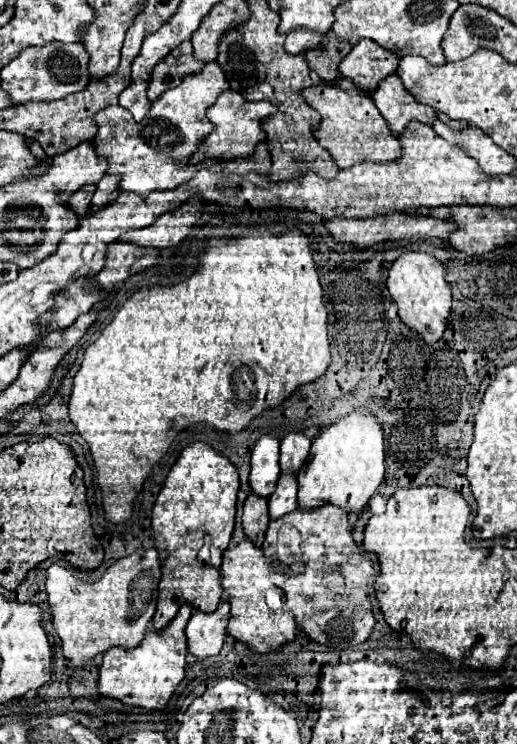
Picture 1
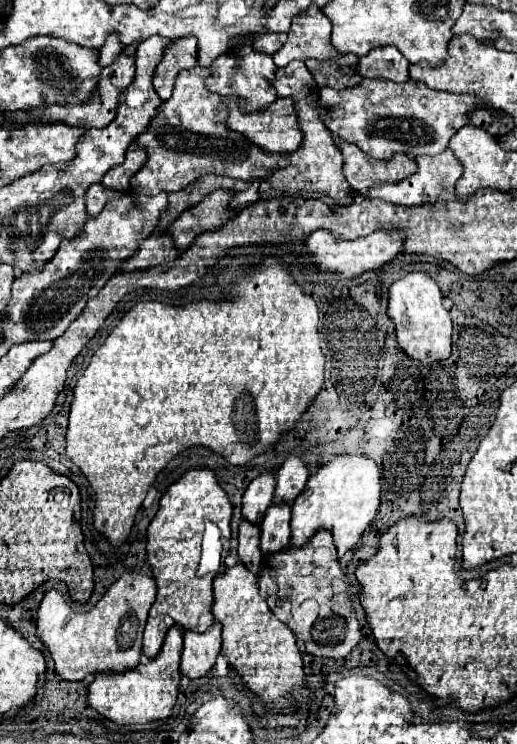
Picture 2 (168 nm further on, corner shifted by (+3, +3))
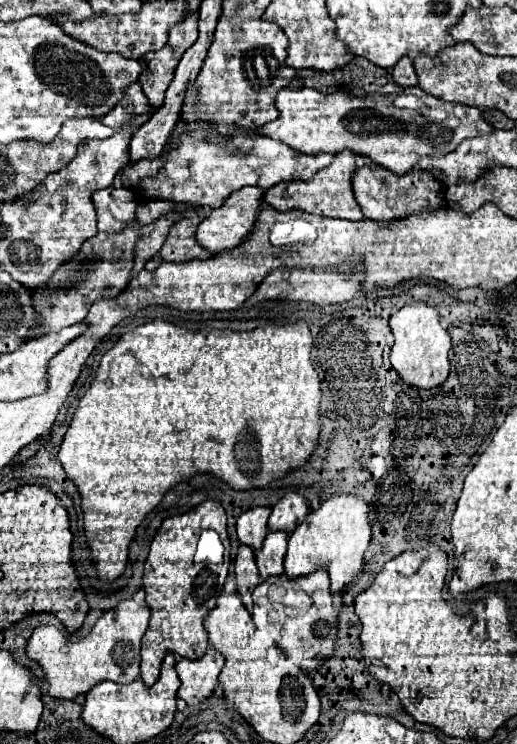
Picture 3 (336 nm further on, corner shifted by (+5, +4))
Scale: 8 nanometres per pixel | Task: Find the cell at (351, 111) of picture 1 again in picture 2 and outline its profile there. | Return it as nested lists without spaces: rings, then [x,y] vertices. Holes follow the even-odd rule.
[[[334,135],[334,143],[344,155],[346,181],[358,193],[364,193],[372,181],[400,181],[400,177],[408,177],[408,173],[416,171],[414,159],[404,153],[396,153],[390,159],[374,159],[338,135]]]

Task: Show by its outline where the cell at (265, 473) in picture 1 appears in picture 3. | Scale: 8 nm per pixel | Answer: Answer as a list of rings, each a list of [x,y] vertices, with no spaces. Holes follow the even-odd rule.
[[[252,508],[244,512],[236,522],[240,544],[246,544],[254,550],[262,548],[262,540],[268,534],[268,528],[266,528],[268,516],[270,516],[270,508]]]

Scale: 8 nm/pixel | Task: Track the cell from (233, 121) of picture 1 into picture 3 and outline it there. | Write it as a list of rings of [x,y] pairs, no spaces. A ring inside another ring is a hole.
[[[286,88],[278,94],[280,118],[262,126],[260,134],[280,140],[304,154],[338,154],[342,150],[352,150],[356,154],[370,156],[376,164],[402,176],[412,170],[416,160],[422,156],[446,156],[462,140],[492,132],[492,126],[482,118],[480,108],[450,102],[442,102],[440,108],[444,108],[444,120],[434,120],[414,110],[396,108],[392,94],[358,98],[346,92],[324,96],[312,88]]]

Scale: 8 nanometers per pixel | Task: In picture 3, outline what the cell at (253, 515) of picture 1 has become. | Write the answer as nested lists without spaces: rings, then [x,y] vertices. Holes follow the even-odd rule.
[[[244,544],[238,548],[238,556],[234,562],[236,574],[236,590],[242,596],[246,610],[252,610],[252,592],[262,582],[258,576],[258,568],[254,564],[254,550],[246,548]]]

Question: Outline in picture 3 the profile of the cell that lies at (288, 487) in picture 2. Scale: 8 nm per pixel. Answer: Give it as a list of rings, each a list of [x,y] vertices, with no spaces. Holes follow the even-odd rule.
[[[286,492],[284,498],[272,508],[268,530],[272,532],[282,530],[282,532],[292,534],[294,528],[306,518],[306,514],[308,514],[308,506],[306,506],[304,496],[298,492]]]

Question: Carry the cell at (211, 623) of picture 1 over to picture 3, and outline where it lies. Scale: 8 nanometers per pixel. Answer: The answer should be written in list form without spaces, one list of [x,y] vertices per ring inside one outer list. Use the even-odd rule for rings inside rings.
[[[208,648],[202,660],[180,660],[176,664],[176,672],[182,682],[178,696],[188,706],[198,706],[206,698],[210,698],[216,688],[222,666],[224,656],[214,648]]]

